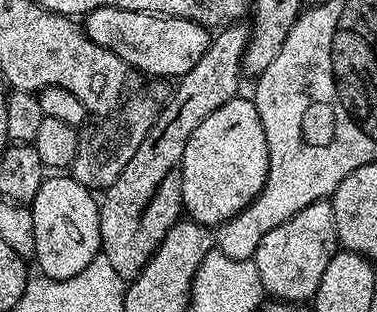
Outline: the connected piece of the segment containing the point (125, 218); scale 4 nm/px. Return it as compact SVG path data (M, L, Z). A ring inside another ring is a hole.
M238 20L228 26L218 29L212 35L207 52L199 56L199 64L191 68L182 78L176 79L173 95L169 98L169 103L160 107L157 119L153 122L151 132L139 144L135 156L131 156L127 168L119 172L119 176L109 186L104 187L99 198L99 232L101 233L100 253L111 260L111 268L119 272L119 276L126 280L139 277L141 269L151 260L151 256L159 248L163 236L182 217L183 207L181 204L181 161L183 160L183 148L187 148L187 140L191 140L191 132L215 112L215 108L223 108L233 98L238 97L243 79L241 61L243 52L249 43L250 23L245 20Z

